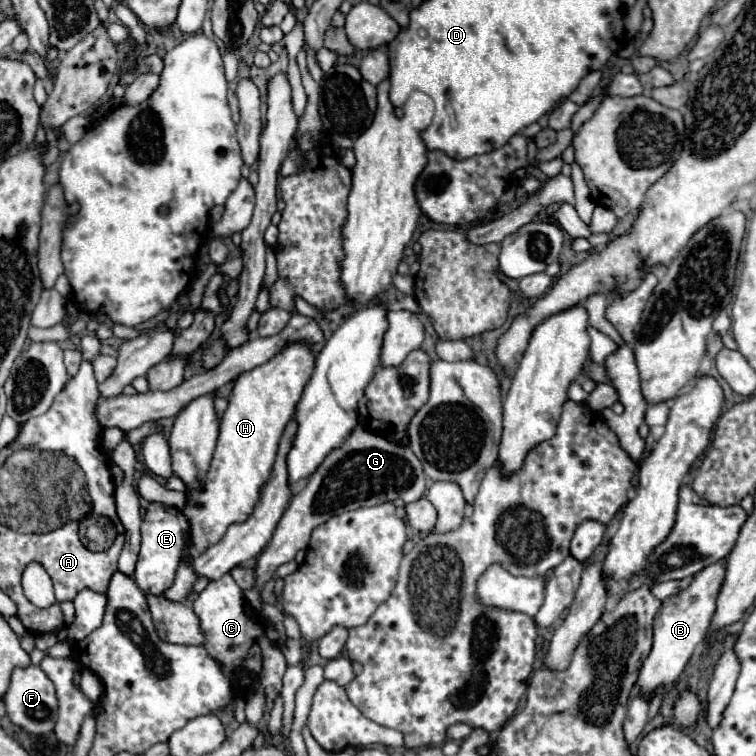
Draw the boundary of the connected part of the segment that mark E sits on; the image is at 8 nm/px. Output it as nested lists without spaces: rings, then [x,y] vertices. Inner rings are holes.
[[[149,503],[147,505],[147,513],[143,517],[143,523],[141,523],[141,539],[143,539],[141,541],[141,553],[139,553],[137,569],[133,575],[135,583],[139,585],[139,589],[143,593],[161,595],[163,591],[167,591],[173,585],[181,559],[191,555],[191,551],[187,549],[189,529],[191,529],[189,521],[179,509],[165,507],[161,503]]]

